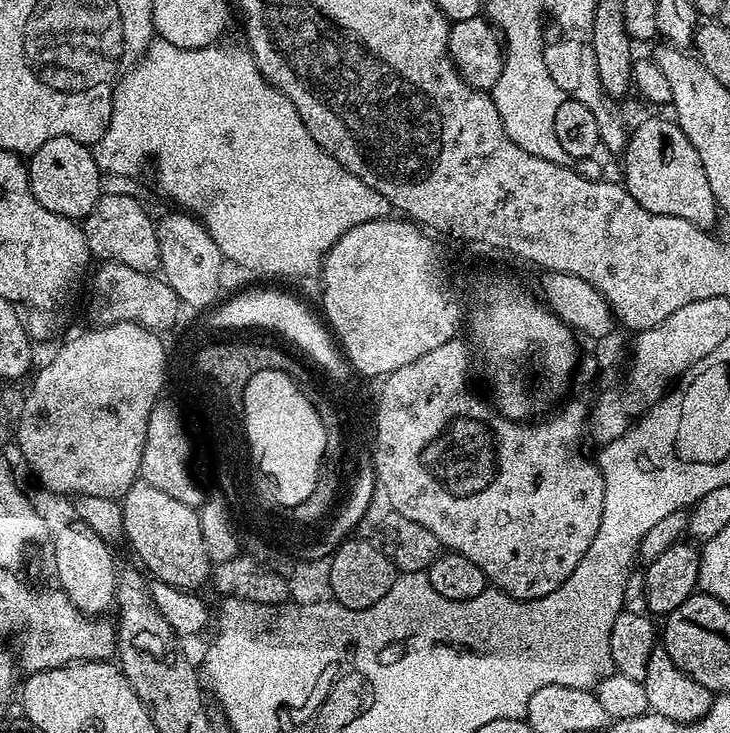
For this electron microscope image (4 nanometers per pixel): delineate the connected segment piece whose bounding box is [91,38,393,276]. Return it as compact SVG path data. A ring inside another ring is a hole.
M156 38L149 44L144 56L137 64L120 79L116 85L115 92L112 93L112 113L110 114L110 126L106 126L106 134L102 134L102 138L98 143L91 145L92 157L96 165L100 167L101 173L112 176L132 176L147 160L153 160L156 163L156 180L160 183L160 188L173 200L173 205L179 206L183 211L193 215L203 224L205 230L210 234L210 238L214 238L214 242L218 242L218 250L224 255L225 261L229 265L237 264L240 268L245 268L248 272L253 272L256 276L308 276L312 271L319 269L324 262L324 255L331 250L336 242L344 234L350 231L354 226L362 226L362 222L370 222L371 220L385 219L393 211L392 203L386 198L382 198L382 194L378 194L378 190L370 190L370 186L366 186L366 182L362 182L362 178L354 178L354 174L350 174L350 170L346 170L339 164L335 158L322 146L318 146L318 142L314 142L314 138L310 136L310 130L306 130L306 126L302 122L302 118L298 114L298 110L294 106L294 102L290 102L290 98L286 98L286 94L282 94L270 83L270 81L261 74L258 66L254 62L251 51L240 48L220 48L219 43L210 44L207 48L183 48L182 46L174 46L174 42L166 42L165 40Z

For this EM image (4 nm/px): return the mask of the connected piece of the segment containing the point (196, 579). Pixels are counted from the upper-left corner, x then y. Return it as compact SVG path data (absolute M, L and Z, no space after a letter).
M137 482L122 500L124 536L132 543L136 556L156 575L161 584L185 590L199 589L199 584L209 579L210 561L206 542L202 540L202 526L197 509L170 498L163 490Z

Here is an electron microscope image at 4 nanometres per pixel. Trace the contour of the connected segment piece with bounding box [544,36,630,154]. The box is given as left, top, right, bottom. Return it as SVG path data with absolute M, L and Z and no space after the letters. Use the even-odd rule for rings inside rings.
M568 36L565 40L549 39L544 46L546 70L550 70L550 78L554 78L554 86L564 92L570 100L582 102L590 114L594 114L594 122L598 122L598 134L603 151L623 153L628 145L629 125L624 125L624 116L615 99L608 97L602 90L602 81L598 78L598 66L594 59L594 50L587 39L579 40L576 36Z

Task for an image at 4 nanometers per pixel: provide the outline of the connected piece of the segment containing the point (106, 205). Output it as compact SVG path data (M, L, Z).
M105 191L90 210L90 214L84 217L82 227L88 249L92 251L93 257L97 261L130 266L130 270L138 270L139 272L155 273L159 269L160 255L158 254L156 225L153 217L148 217L147 210L134 197L127 196L124 192Z

